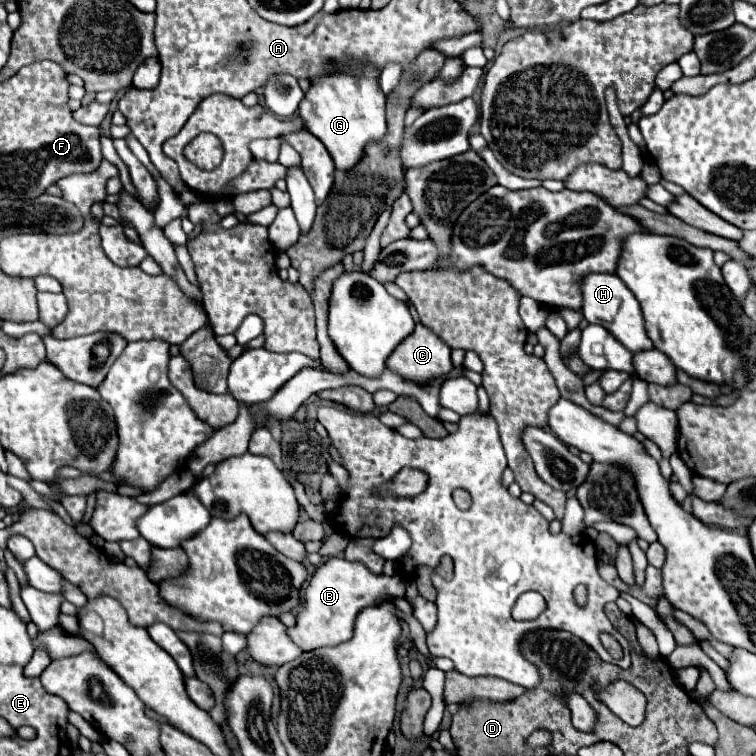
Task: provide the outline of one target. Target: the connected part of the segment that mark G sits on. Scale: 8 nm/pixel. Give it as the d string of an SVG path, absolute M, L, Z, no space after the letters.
M365 66L363 74L327 74L311 82L309 92L299 104L299 116L305 120L307 130L325 144L335 168L341 172L355 168L355 164L363 160L367 144L381 142L387 136L385 94L377 88L377 80L379 72L373 66Z

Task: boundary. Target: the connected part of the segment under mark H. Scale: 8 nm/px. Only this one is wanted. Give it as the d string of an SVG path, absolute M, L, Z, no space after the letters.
M591 274L583 280L583 316L591 324L599 324L601 320L601 326L607 328L633 354L653 348L651 338L645 332L639 302L617 274Z

